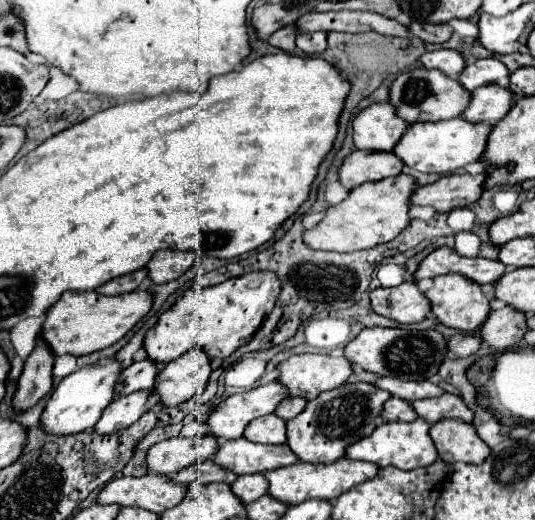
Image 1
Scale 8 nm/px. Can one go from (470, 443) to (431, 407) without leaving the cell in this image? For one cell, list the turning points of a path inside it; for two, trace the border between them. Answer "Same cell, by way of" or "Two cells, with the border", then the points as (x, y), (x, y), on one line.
Two cells, with the border (432, 425), (444, 419), (461, 419), (465, 422), (472, 423)

